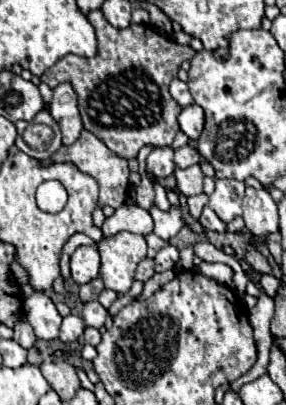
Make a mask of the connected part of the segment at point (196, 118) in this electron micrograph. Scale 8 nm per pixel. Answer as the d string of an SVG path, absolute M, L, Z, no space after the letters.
M197 104L183 108L183 112L179 114L179 126L191 140L199 138L203 124L205 124L205 114L203 114L201 106L197 106Z

